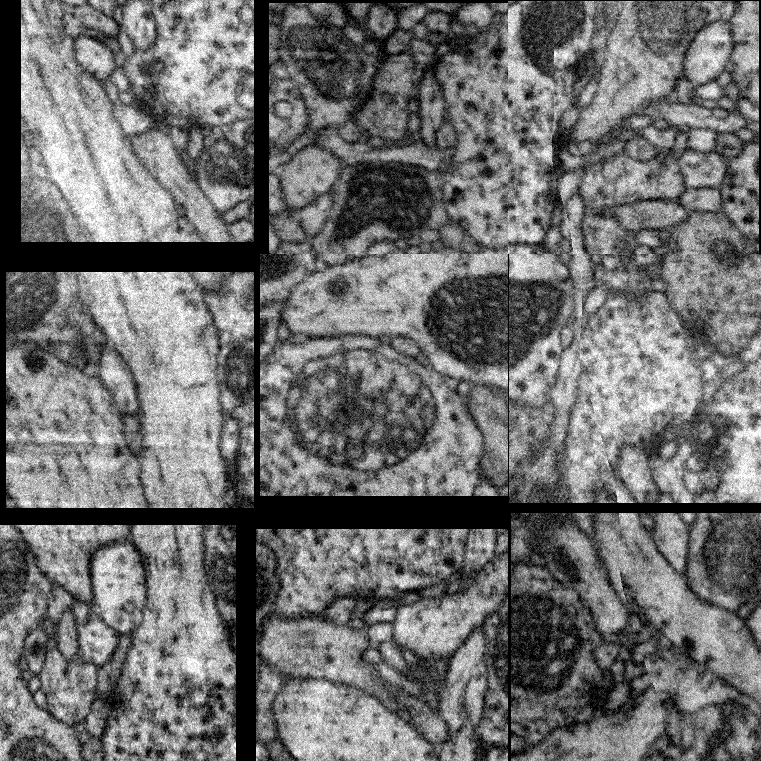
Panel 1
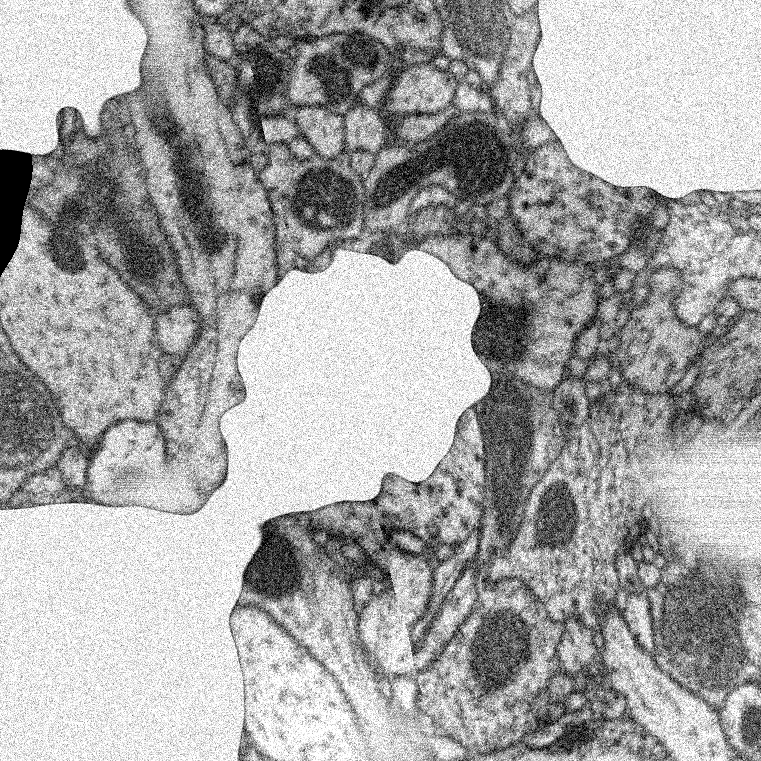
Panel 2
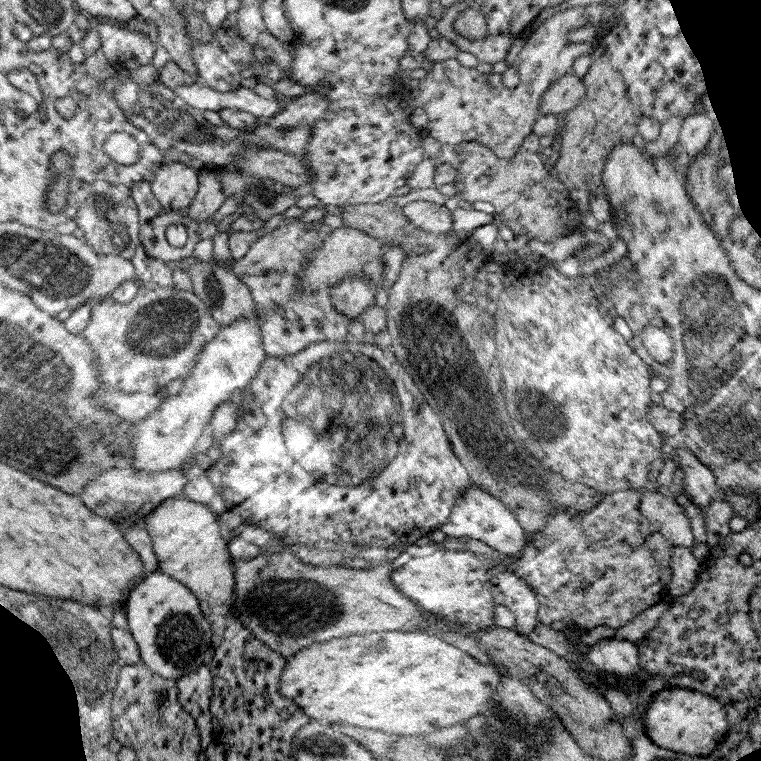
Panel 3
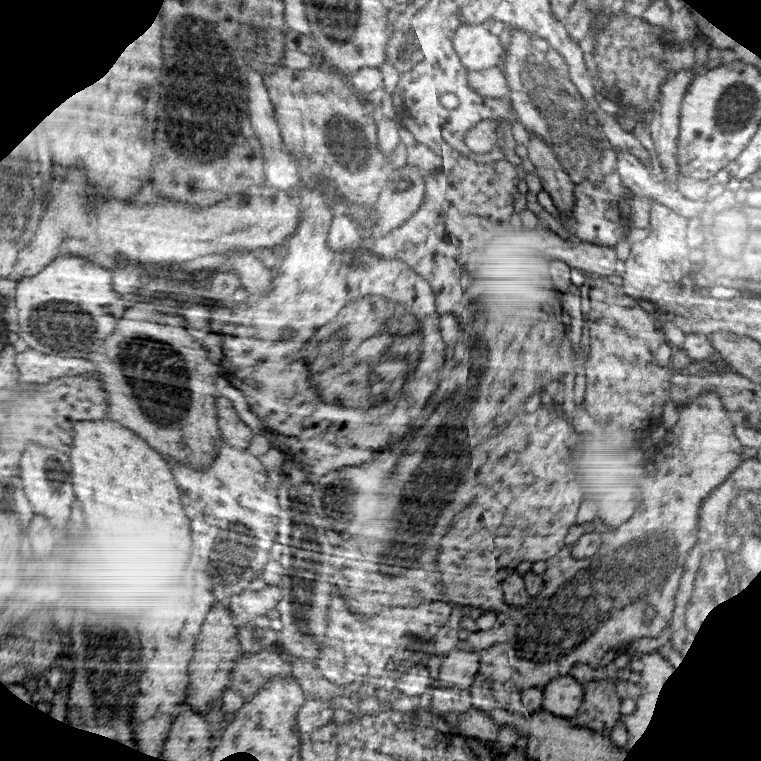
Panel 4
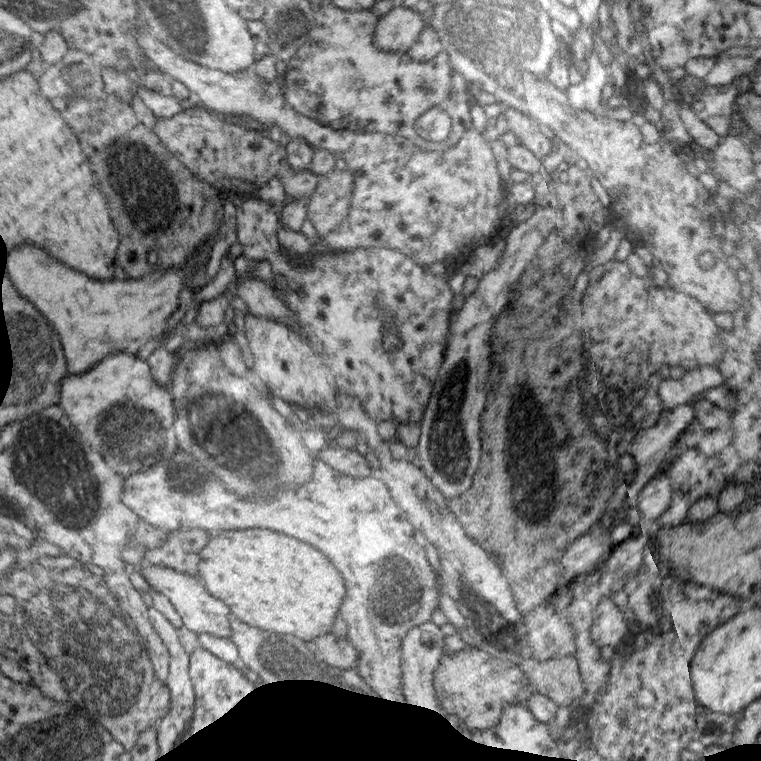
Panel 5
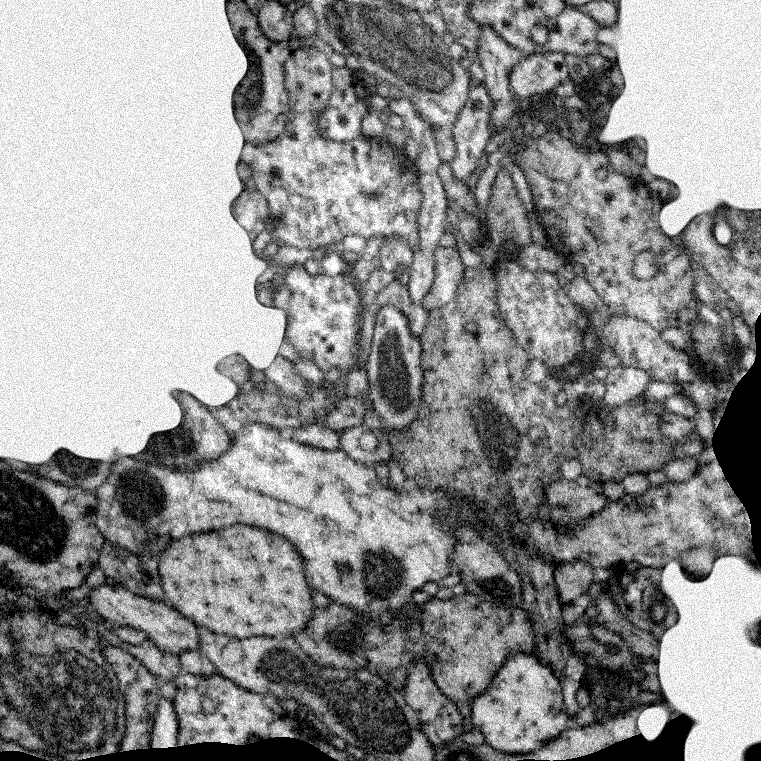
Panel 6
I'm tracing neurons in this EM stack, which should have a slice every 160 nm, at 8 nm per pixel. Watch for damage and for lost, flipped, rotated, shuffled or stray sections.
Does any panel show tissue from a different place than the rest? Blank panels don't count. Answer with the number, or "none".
none

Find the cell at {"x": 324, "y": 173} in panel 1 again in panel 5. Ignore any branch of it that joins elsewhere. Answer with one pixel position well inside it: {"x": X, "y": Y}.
{"x": 398, "y": 30}

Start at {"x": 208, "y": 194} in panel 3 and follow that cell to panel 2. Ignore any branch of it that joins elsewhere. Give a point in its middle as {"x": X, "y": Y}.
{"x": 419, "y": 129}

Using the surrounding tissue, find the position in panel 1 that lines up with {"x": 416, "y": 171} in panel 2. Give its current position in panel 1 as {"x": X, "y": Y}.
{"x": 352, "y": 231}

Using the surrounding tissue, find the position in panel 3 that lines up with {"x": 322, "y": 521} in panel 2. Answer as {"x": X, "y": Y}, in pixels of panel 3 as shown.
{"x": 343, "y": 558}

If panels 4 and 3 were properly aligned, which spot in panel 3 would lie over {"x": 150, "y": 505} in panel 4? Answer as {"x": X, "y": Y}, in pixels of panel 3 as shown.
{"x": 385, "y": 666}

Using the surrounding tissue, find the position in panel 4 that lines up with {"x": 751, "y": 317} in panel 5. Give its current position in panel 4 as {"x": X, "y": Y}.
{"x": 618, "y": 543}

